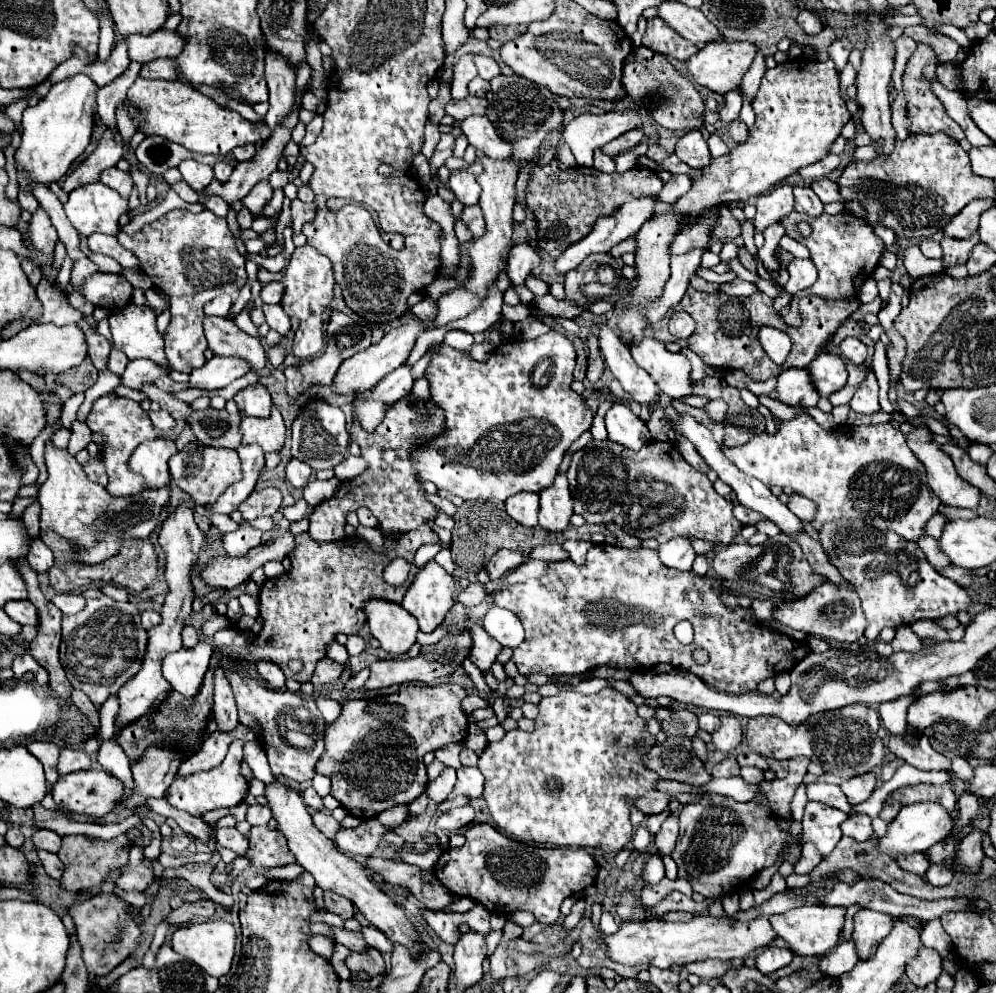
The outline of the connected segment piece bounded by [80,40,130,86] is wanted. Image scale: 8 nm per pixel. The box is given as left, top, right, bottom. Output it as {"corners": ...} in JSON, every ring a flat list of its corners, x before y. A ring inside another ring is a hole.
{"corners":[[120,40,120,42,116,42,108,60,92,62,92,66,82,64,80,72,88,74,98,86,106,86,106,84,114,82,128,68,128,64,130,64,130,58,128,58,128,52,126,52,126,42]]}

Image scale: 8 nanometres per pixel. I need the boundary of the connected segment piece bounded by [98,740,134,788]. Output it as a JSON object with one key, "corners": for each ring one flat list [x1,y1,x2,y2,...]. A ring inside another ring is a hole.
{"corners":[[108,740,108,742,100,744,98,762,104,766,106,772,116,776,126,788,134,788,134,780,132,780,132,772,130,772,130,762,128,762,126,754,122,754,120,746,114,740]]}

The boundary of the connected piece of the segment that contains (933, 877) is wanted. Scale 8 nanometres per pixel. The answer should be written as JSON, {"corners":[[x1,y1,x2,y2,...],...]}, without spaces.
{"corners":[[930,864,928,872,926,872,926,880,932,886,946,886,952,882,952,870,948,866,938,866,938,864]]}

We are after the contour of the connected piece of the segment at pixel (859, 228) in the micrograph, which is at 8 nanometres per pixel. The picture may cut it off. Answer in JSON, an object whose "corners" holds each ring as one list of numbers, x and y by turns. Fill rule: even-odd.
{"corners":[[824,212,818,218,812,218,810,226,812,226,812,234,808,238,802,238,800,234,796,234,794,238,810,250,810,260,818,268,818,280,816,280,816,284,798,292,792,298,790,312,784,316,784,320,798,320,798,326,800,326,798,300,802,296,814,294,814,296,820,296,820,298,826,298,826,300,858,298,858,290,864,284,866,274,868,276,874,274,876,266,880,264,880,256,886,250,884,242,874,234,872,226,868,226,868,222,864,218,848,214,848,212,840,212,840,214,834,214,834,216]]}

